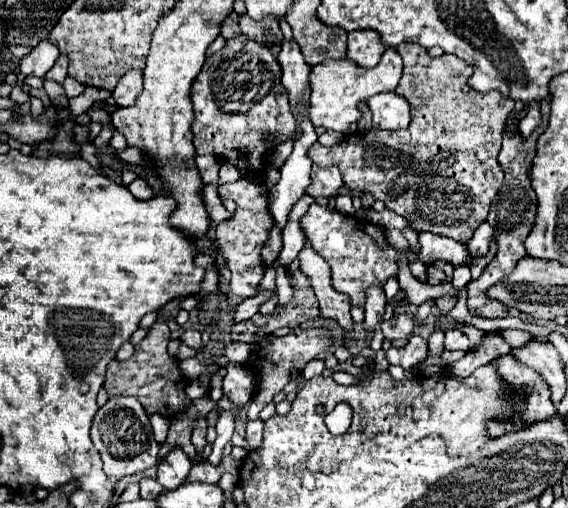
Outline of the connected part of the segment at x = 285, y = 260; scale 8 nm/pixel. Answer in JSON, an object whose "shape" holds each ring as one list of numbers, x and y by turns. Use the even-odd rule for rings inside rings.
{"shape":[[296,212,290,214,290,220,282,232,284,232,284,248,278,254,278,260,274,262,274,266,290,264,296,258,296,254,304,248,304,240,302,240,304,236,298,232,298,214]]}

